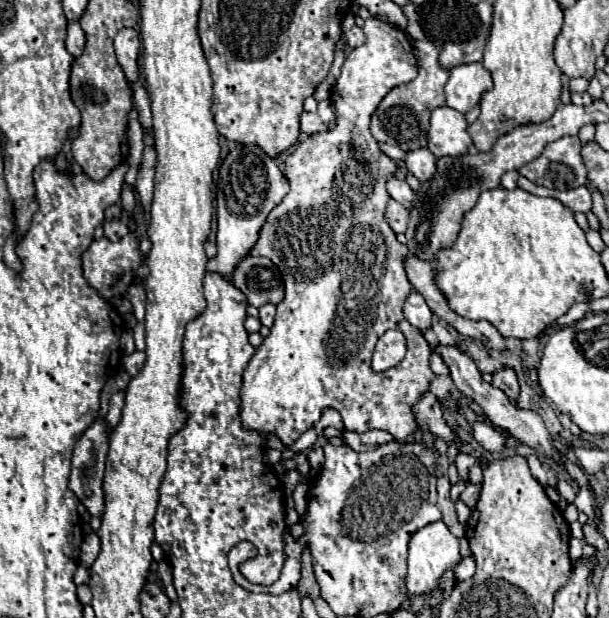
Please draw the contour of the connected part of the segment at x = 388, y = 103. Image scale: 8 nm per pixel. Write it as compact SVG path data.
M429 40L415 42L415 56L419 64L419 74L413 82L395 86L389 90L389 94L381 100L375 114L371 116L371 134L377 142L387 142L393 146L399 146L401 150L417 150L427 146L427 128L429 128L429 114L433 108L439 108L445 104L443 86L447 82L447 70L443 70L437 64L437 46Z

